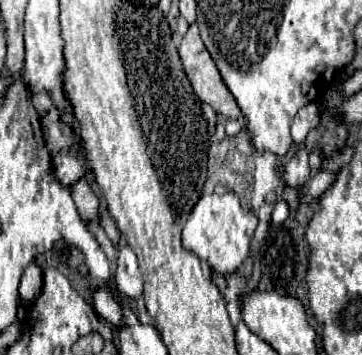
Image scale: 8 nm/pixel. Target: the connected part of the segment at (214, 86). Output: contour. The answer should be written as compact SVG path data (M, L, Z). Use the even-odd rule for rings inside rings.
M192 24L184 34L180 48L180 60L184 64L186 76L204 104L210 104L218 114L226 118L240 118L242 112L230 94L228 86L224 84L212 56L208 54L204 42L198 34L198 24Z

